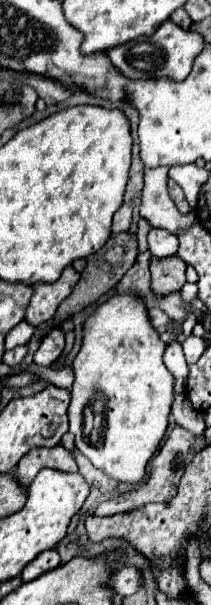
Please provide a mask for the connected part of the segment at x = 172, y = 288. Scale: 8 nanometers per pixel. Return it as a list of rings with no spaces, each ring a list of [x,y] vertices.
[[[179,256],[171,258],[151,258],[151,292],[155,296],[167,296],[179,292],[185,280],[187,264]]]

